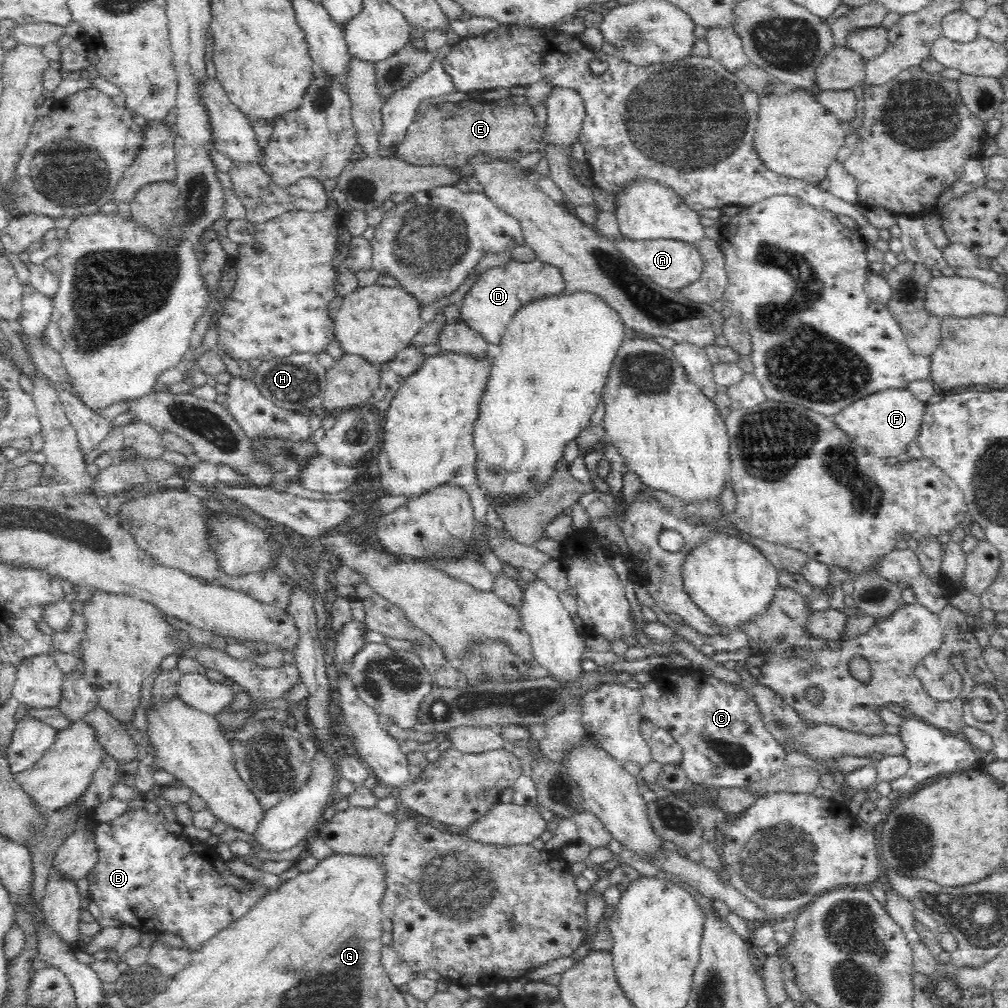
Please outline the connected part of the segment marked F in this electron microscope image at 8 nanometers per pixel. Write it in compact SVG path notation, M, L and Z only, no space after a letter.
M888 389L866 396L850 404L838 414L835 421L852 443L858 443L868 454L881 459L900 456L907 452L907 446L917 440L926 403L917 400L909 391Z

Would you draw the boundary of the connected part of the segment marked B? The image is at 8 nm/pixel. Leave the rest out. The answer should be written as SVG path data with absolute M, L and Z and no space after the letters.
M141 809L127 811L115 820L98 825L95 832L95 841L99 850L99 861L92 872L87 875L89 881L89 896L99 905L102 917L115 918L124 925L134 927L141 932L156 934L168 932L168 934L178 934L184 940L185 948L193 953L200 950L203 944L206 944L208 940L216 936L221 930L224 930L231 922L240 920L247 912L250 912L252 907L255 907L262 899L265 899L273 890L268 888L268 886L264 886L258 878L242 878L242 876L236 876L228 868L226 860L220 857L220 854L216 851L216 847L208 845L205 841L183 835L182 833L172 834L166 830L164 824L165 822L160 822L156 818L156 814L150 814L150 812Z

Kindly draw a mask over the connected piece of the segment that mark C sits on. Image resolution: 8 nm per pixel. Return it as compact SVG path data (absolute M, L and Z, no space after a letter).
M691 666L657 668L653 670L652 675L650 681L642 683L638 688L642 722L660 728L674 737L676 743L683 749L684 762L680 767L684 769L690 784L718 790L720 788L742 789L770 780L788 768L787 753L772 735L771 730L768 730L755 694L740 687L738 683L719 680Z

